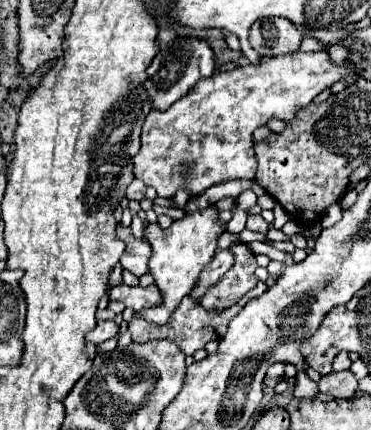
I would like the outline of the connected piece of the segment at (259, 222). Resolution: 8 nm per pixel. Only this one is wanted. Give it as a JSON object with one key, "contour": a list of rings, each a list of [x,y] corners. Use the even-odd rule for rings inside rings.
{"contour":[[[247,216],[247,230],[253,230],[253,232],[261,232],[261,234],[267,234],[269,230],[269,224],[261,218],[261,216]]]}

